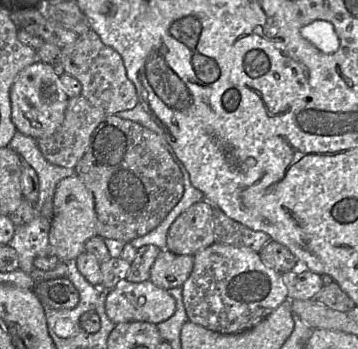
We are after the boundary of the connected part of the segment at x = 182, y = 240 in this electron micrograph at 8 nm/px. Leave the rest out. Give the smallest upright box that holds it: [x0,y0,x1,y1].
[166,197,218,255]

